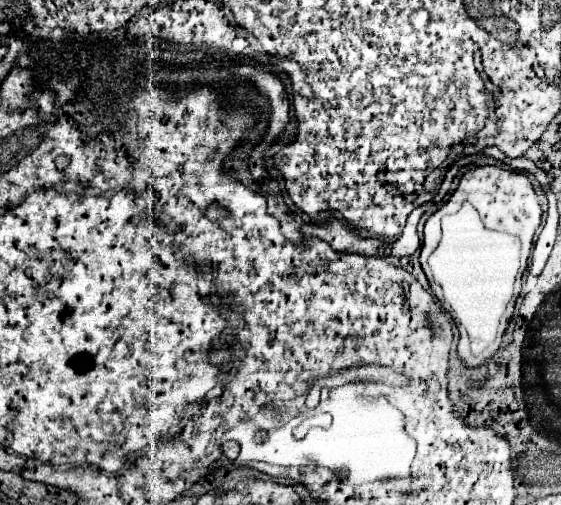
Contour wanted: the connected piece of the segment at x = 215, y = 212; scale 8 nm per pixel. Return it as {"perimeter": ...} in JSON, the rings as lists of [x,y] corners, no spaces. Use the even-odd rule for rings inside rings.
{"perimeter":[[[212,202],[212,204],[206,208],[204,216],[206,216],[206,218],[210,218],[210,220],[222,220],[224,216],[228,216],[228,210],[226,210],[224,206],[220,206],[220,204]]]}

